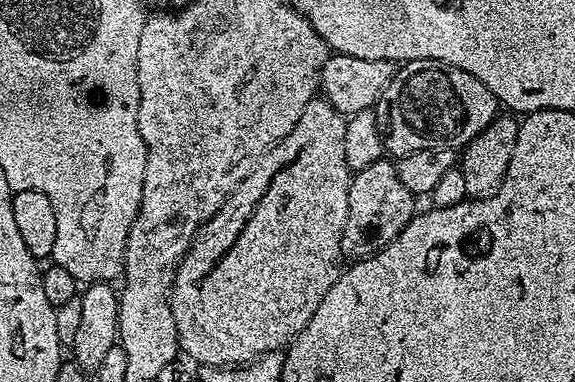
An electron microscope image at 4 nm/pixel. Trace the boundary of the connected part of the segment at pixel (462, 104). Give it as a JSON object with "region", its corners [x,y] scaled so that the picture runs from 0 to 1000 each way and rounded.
{"region":[[[710,154],[689,183],[649,288],[659,319],[659,343],[666,353],[666,395],[680,411],[699,411],[732,390],[772,380],[790,380],[798,390],[810,385],[816,369],[823,369],[823,359],[835,353],[870,298],[871,272],[850,228],[830,212],[830,202],[788,170],[758,154]]]}

